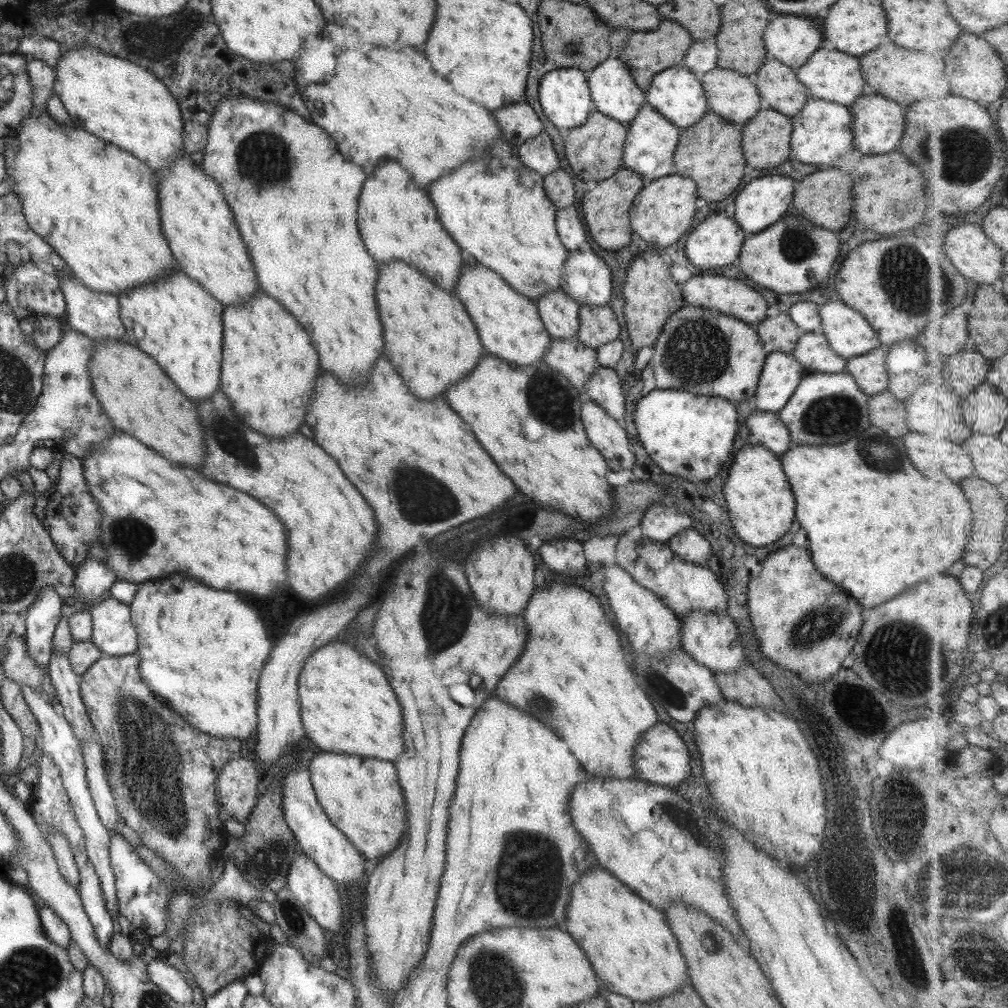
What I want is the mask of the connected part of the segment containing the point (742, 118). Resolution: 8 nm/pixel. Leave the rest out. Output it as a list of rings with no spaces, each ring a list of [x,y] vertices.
[[[712,68],[699,78],[707,105],[713,112],[735,124],[745,124],[759,110],[759,94],[740,72]]]

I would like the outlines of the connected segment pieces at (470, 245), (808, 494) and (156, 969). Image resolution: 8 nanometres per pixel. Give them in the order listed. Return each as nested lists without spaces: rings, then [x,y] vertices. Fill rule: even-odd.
[[[501,136],[491,144],[491,154],[461,164],[461,168],[433,182],[426,192],[437,211],[438,221],[449,232],[449,237],[453,238],[467,260],[493,270],[516,294],[531,302],[537,301],[545,292],[559,288],[561,268],[568,250],[561,245],[555,230],[556,208],[546,197],[542,176],[523,166],[516,148]]]
[[[871,425],[867,430],[859,432],[855,438],[851,438],[851,440],[847,440],[845,444],[839,444],[839,446],[795,446],[795,448],[791,446],[790,448],[791,450],[787,449],[787,452],[781,456],[781,466],[783,466],[783,474],[787,476],[787,482],[791,484],[791,492],[793,492],[793,496],[795,496],[795,516],[797,516],[801,528],[803,528],[805,534],[807,534],[809,550],[811,550],[811,560],[813,560],[815,568],[817,568],[829,582],[839,584],[841,588],[845,588],[847,594],[849,594],[851,598],[855,598],[859,606],[863,606],[863,608],[875,608],[877,604],[881,604],[881,602],[885,602],[885,600],[897,596],[899,592],[903,592],[907,586],[911,586],[911,584],[915,584],[915,582],[921,582],[921,580],[933,578],[933,576],[943,576],[945,570],[949,570],[957,560],[963,558],[967,544],[969,544],[971,538],[973,538],[974,530],[973,512],[971,512],[971,504],[969,504],[967,496],[963,494],[963,490],[961,490],[961,486],[959,486],[957,482],[951,484],[951,482],[947,482],[947,480],[943,482],[941,478],[939,478],[939,480],[933,480],[933,478],[923,476],[923,474],[917,472],[917,470],[909,472],[911,466],[909,466],[909,460],[905,458],[905,448],[903,448],[903,444],[901,444],[899,440],[887,436],[883,430],[879,430],[879,428],[875,428],[875,426]],[[949,486],[953,486],[957,494],[961,492],[963,498],[959,498],[959,496],[953,498],[953,490],[951,490]]]
[[[151,959],[146,964],[146,973],[147,978],[179,1006],[192,1002],[193,988],[174,967],[159,959]]]

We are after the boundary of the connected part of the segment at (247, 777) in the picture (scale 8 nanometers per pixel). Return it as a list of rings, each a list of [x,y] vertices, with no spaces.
[[[236,755],[218,772],[216,779],[219,790],[218,800],[229,816],[241,824],[247,820],[259,796],[257,793],[258,771],[251,759]]]

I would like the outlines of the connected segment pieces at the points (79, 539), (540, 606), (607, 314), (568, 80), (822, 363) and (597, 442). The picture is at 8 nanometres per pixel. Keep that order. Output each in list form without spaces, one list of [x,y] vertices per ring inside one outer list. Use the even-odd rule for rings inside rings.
[[[65,452],[58,454],[58,457],[59,476],[55,482],[55,491],[48,497],[49,500],[44,508],[43,525],[59,556],[72,569],[75,569],[89,556],[87,553],[89,544],[99,541],[102,510],[97,506],[97,501],[89,495],[89,489],[87,489],[85,477],[83,477],[81,460]]]
[[[554,581],[545,582],[542,589],[538,589],[535,586],[533,594],[529,596],[527,605],[523,608],[523,612],[521,612],[521,618],[525,621],[525,648],[521,650],[521,654],[517,656],[517,660],[513,662],[513,666],[497,681],[493,695],[497,696],[497,700],[504,701],[505,704],[513,704],[515,708],[519,708],[522,712],[525,712],[525,715],[540,721],[551,732],[557,734],[567,744],[567,748],[571,750],[571,755],[574,756],[589,779],[592,777],[596,777],[599,780],[603,778],[636,779],[633,757],[631,755],[634,754],[634,749],[640,736],[658,723],[657,714],[653,709],[653,705],[651,705],[651,700],[649,700],[648,696],[645,695],[633,680],[631,668],[627,661],[628,656],[621,651],[620,634],[615,631],[616,627],[612,619],[603,613],[599,601],[590,592],[579,586]]]
[[[593,304],[579,305],[577,310],[577,334],[575,338],[579,344],[592,348],[617,339],[619,324],[610,309],[610,304],[593,306]]]
[[[560,68],[547,72],[539,80],[539,104],[555,128],[572,129],[581,126],[596,108],[591,102],[586,72],[578,68]]]
[[[821,331],[803,333],[791,355],[803,367],[802,375],[842,373],[846,362],[831,350]]]
[[[582,399],[579,416],[591,446],[604,458],[608,470],[630,469],[635,462],[623,426],[592,401]]]

